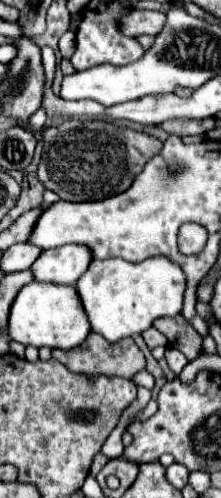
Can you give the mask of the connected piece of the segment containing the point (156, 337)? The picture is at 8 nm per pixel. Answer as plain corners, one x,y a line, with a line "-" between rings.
153,326
143,332
143,338
145,338
145,342
147,342
147,346
149,346
151,350
157,348
157,346
167,346
167,338
165,338
157,328
153,328

